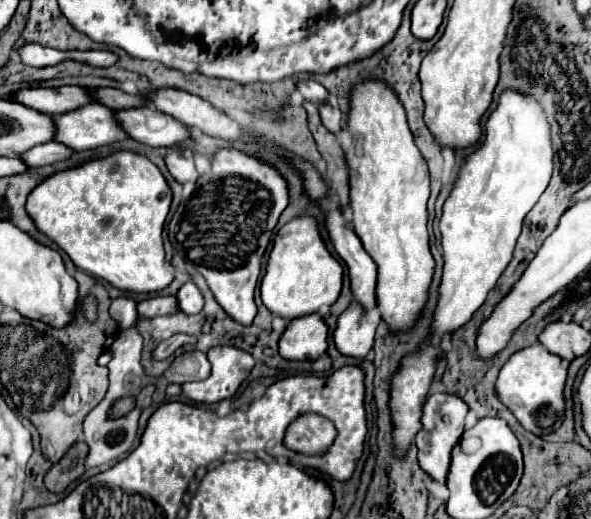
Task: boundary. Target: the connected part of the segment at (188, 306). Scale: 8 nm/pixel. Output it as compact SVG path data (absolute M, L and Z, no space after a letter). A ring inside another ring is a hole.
M186 282L186 284L178 290L176 298L178 298L180 310L186 312L186 314L198 314L198 312L202 310L202 306L204 306L202 294L200 294L200 290L198 290L198 286L196 286L194 282Z

